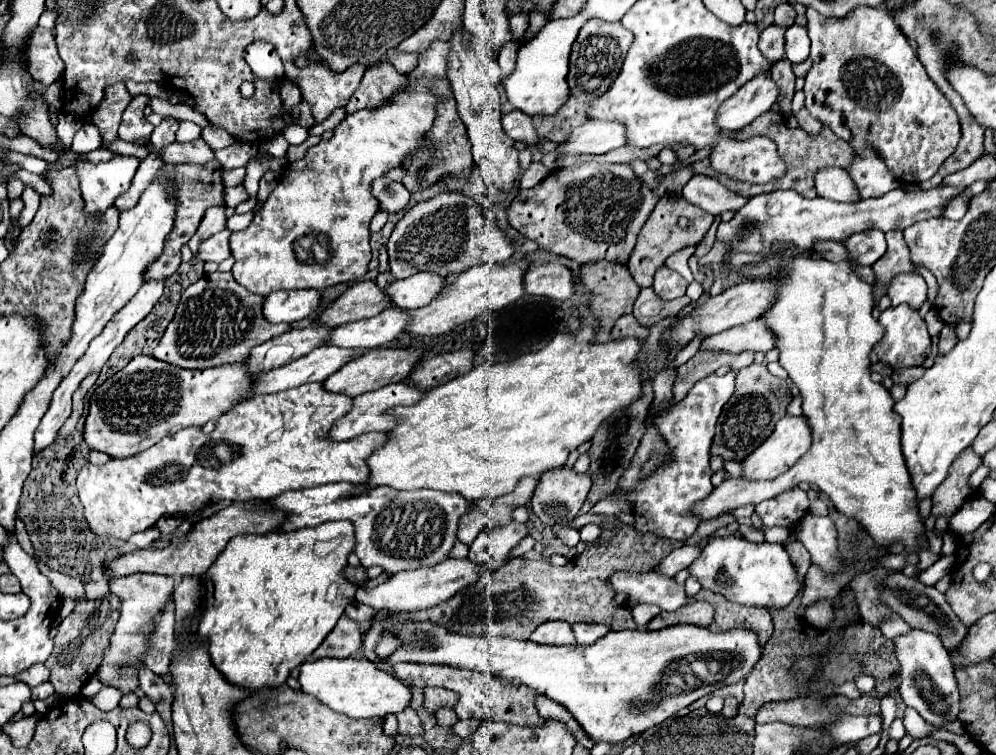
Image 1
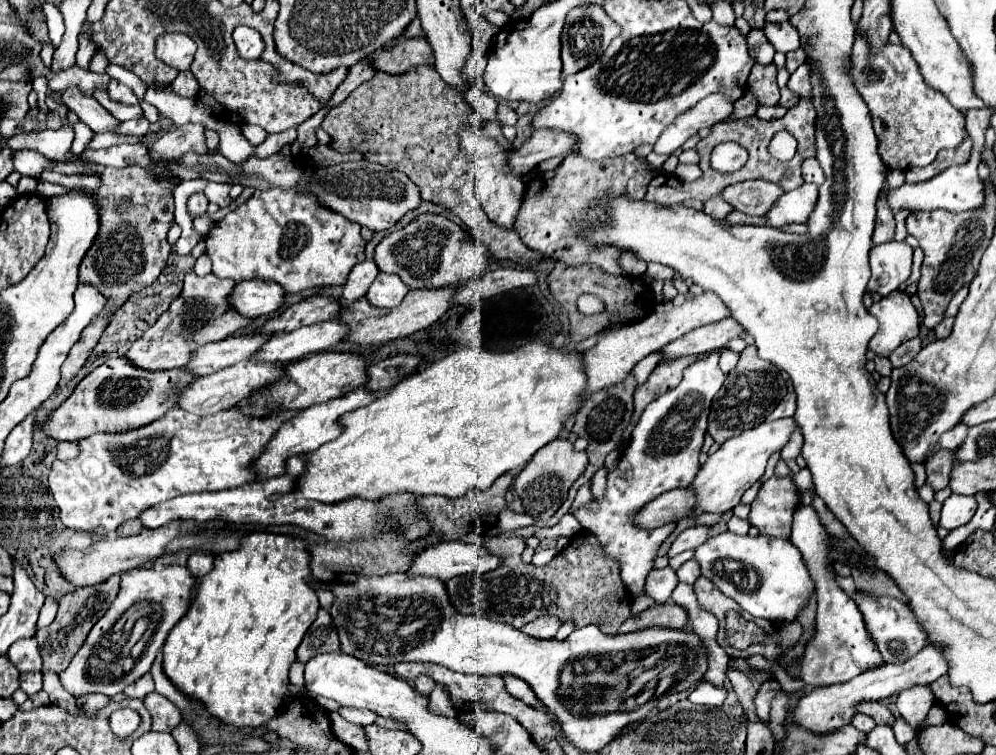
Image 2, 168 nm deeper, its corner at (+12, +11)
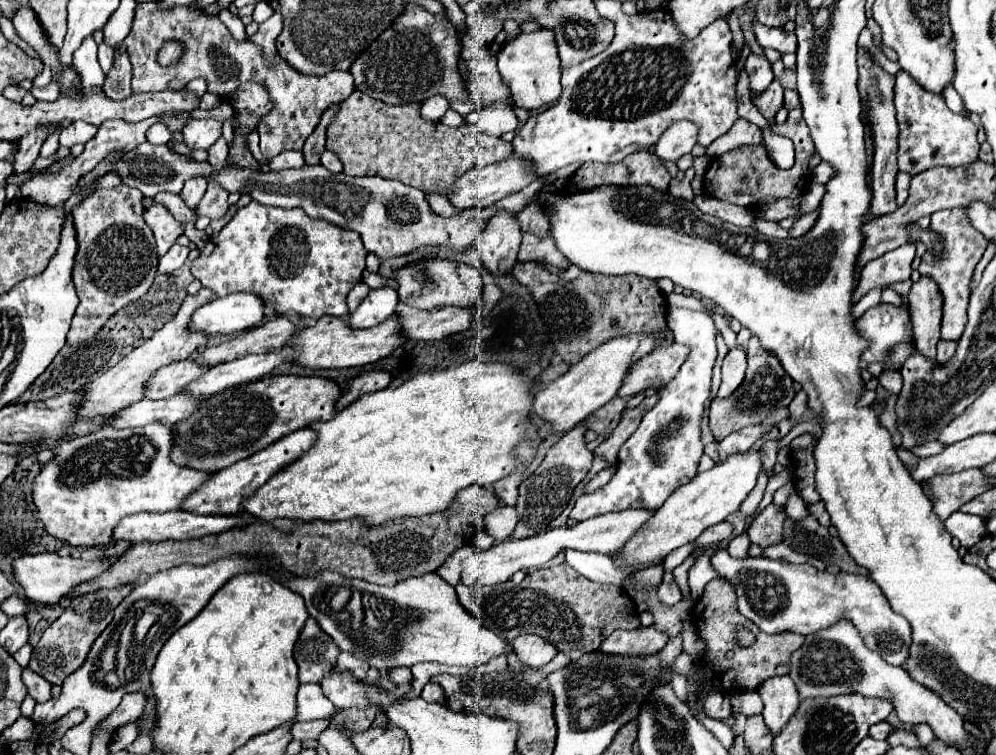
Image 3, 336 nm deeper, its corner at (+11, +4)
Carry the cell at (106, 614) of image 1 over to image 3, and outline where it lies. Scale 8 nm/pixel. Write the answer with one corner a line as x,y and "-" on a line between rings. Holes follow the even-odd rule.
120,586
120,588
98,590
98,592
86,594
86,596
74,598
72,604
64,610
64,614
50,628
46,628
46,632
42,634
40,642
36,644
36,648
32,652
32,658
30,658
28,668
32,672
40,674
42,678
46,678
50,684
62,686
64,680
68,678
68,674
76,672
84,664
84,660
86,660
86,656
88,656
94,640
112,622
114,608
128,594
130,594
130,586

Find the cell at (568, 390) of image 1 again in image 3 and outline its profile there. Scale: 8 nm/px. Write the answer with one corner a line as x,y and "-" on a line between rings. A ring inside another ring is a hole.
470,360
456,368
418,374
396,388
364,394
332,420
312,422
310,428
318,434
316,444
296,462
276,472
276,476
270,476
240,506
262,522
276,518
302,522
360,518
364,524
382,524
398,516
442,512
462,488
470,484
494,484
520,464
514,456
514,446
524,440
524,428
534,400
534,392
528,392
528,380
508,364

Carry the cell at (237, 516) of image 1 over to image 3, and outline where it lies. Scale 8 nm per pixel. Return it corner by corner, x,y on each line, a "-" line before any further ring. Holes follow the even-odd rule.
42,552
42,554
24,554
18,556
12,562
12,570
14,570
14,582
22,586
24,596
32,602
56,602
62,600
70,590
74,590
78,584
82,584
84,580
90,580
98,574
102,574
104,570
108,570
110,562
108,560
76,560
72,556
58,556
56,552

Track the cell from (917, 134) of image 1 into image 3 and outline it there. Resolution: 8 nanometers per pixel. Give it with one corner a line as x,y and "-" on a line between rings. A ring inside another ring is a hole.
904,70
896,76
894,86
894,106
896,106
896,120
900,126
898,136
898,168
908,174
920,174
934,166
968,166
978,160
980,144
976,140
978,126
960,114
954,114
942,96
928,92
916,84
912,76

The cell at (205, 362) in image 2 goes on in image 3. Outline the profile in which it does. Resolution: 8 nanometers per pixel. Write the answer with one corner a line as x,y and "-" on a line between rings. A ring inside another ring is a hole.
186,358
176,364
168,364
154,372
144,384
144,396
150,400
160,400
178,394
188,382
196,380
208,370
208,366
198,366
194,360

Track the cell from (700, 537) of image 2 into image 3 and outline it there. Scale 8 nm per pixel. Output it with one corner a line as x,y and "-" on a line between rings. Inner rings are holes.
730,522
714,524
712,528
706,528
706,530
698,536
696,544
698,544
698,548
706,548
706,546
710,546
710,544
718,544
718,542
730,538
730,536
732,536
732,530
734,530
734,528
732,528

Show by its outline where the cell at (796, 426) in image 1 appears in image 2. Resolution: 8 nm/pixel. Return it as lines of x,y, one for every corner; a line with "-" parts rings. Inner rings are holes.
783,417
783,419
775,419
775,421
765,421
755,429
749,429
747,433
741,433
739,437
731,437
731,441
723,443
721,449
713,455
709,455
707,463
701,465
695,481
693,481
693,489
699,495
697,507
693,511
693,515
699,513
725,513
731,511
741,495
757,481
761,479
765,465
769,461
769,457
773,453
779,453
791,439
791,433
795,431
797,423
793,417

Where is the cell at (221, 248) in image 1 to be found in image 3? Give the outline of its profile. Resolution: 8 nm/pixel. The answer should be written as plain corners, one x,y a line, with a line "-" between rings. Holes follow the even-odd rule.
174,244
174,246
160,258
160,262
158,262
158,272
160,272
160,274
172,274
174,270
182,268
182,264
186,262
186,258
188,258
188,248

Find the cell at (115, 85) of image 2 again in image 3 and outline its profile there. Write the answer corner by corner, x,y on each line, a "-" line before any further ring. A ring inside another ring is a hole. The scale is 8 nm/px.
118,44
114,50
114,64
112,64
110,72
106,74
102,90
112,100
124,100
124,98
132,96
130,80
132,80
132,64
130,64
124,44

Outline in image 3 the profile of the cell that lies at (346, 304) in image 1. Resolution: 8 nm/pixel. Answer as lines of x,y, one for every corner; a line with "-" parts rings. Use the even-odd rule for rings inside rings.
278,316
262,326
248,330
246,334
242,334
238,338
232,338
218,346
206,348
204,352
196,354
194,360
198,364
218,366
218,364
232,362
232,360
238,360
248,354
266,354
272,350
280,350
290,342
290,338
296,330
298,330
298,326
294,326
284,316

